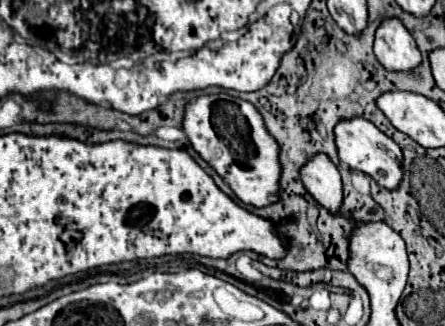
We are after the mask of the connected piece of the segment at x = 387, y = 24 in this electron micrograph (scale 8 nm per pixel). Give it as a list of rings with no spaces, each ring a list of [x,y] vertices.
[[[388,19],[380,25],[374,39],[376,59],[388,71],[410,71],[422,63],[422,53],[398,19]]]

